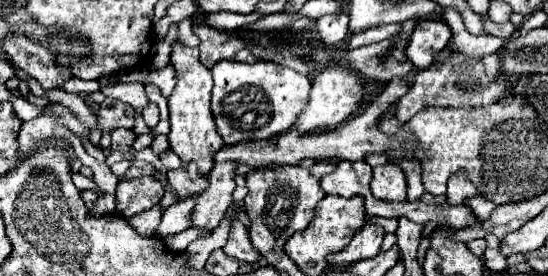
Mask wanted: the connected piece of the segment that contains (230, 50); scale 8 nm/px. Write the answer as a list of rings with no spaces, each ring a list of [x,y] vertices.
[[[202,22],[194,24],[194,34],[200,38],[200,60],[206,68],[212,68],[220,60],[234,60],[238,50],[250,48],[244,40],[228,32],[218,32]]]

